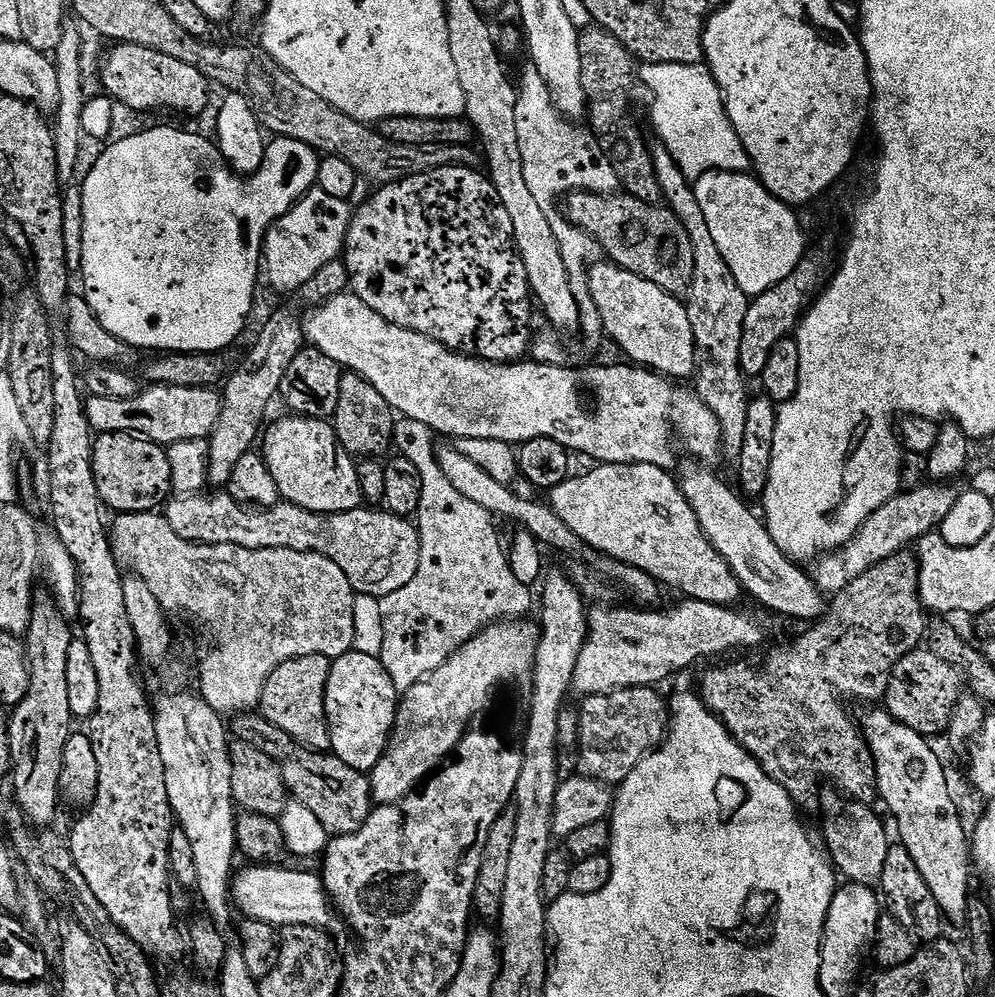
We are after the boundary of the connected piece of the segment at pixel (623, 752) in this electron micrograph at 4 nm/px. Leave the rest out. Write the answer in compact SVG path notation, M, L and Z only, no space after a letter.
M655 687L623 688L597 696L585 696L579 705L580 750L577 754L579 775L618 786L630 770L653 748L659 748L670 723L669 705Z

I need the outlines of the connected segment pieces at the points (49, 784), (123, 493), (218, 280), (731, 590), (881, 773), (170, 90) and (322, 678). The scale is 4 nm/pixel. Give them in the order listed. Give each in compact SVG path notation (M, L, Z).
M37 591L32 597L32 613L26 633L26 663L28 666L28 689L10 712L8 733L10 734L10 754L12 755L11 791L14 793L16 805L19 806L29 821L36 826L48 826L56 816L56 803L62 797L59 778L62 777L63 751L70 735L74 717L70 710L69 690L66 683L66 657L70 654L70 646L74 633L68 629L69 621L56 607L56 598L51 591Z
M125 432L99 433L92 441L92 469L100 500L105 509L112 511L113 508L116 514L153 511L173 495L167 451L142 436Z
M152 128L149 132L136 132L117 144L109 143L104 153L96 160L96 165L82 180L82 262L79 275L84 276L82 295L90 310L106 326L114 338L129 344L134 350L156 348L157 353L207 352L220 354L244 332L248 315L252 312L252 299L256 296L256 279L262 276L262 253L267 232L276 220L282 218L304 195L317 187L320 180L321 157L315 148L306 142L273 139L268 149L263 149L262 159L255 172L248 175L233 172L228 161L220 153L219 147L211 139L199 136L196 132L183 132L180 128Z
M597 463L592 466L585 476L569 475L568 478L561 482L556 488L551 489L550 505L554 514L578 536L585 546L589 549L593 548L597 554L603 554L612 560L620 560L622 563L629 564L632 567L637 567L638 570L645 571L646 574L659 581L665 589L677 588L681 593L681 597L689 600L697 600L698 602L710 602L711 604L726 604L729 606L737 603L736 599L742 596L742 589L740 583L736 580L735 574L730 570L730 566L726 562L726 558L722 558L722 554L718 554L718 550L714 550L714 546L706 538L706 534L702 530L702 526L698 522L698 518L694 514L694 510L690 506L690 502L686 502L684 491L680 489L677 477L671 471L659 468L653 464L601 464Z
M876 706L873 712L868 712L862 720L864 741L872 752L876 767L876 791L879 799L884 799L890 815L896 819L896 828L900 831L899 843L910 850L910 858L918 865L926 886L930 886L930 894L934 894L934 902L938 902L945 921L963 925L968 919L968 901L972 888L972 872L974 861L970 847L969 829L964 829L964 820L956 809L956 800L948 789L948 776L944 773L944 764L936 757L929 741L922 734L910 730L902 722L898 722L883 707Z
M117 43L108 56L108 61L100 68L103 91L111 96L117 105L125 104L136 112L148 112L151 108L169 108L172 112L185 112L196 116L208 108L208 88L210 82L194 66L169 58L158 50L146 46Z
M318 654L282 662L282 666L278 666L278 670L274 670L270 678L266 678L258 709L260 715L274 722L278 730L290 734L294 742L315 752L331 752L332 743L326 718L326 682L330 678L331 669L332 661L327 656Z

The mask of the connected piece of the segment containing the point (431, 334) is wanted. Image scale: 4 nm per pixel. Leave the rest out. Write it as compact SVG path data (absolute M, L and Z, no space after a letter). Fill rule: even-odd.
M451 164L433 172L418 174L393 184L377 187L365 203L352 213L348 236L344 242L342 261L349 272L351 291L359 300L366 302L366 306L370 306L370 310L382 314L382 318L386 318L406 330L426 334L426 338L446 346L452 352L460 352L463 356L475 356L481 360L490 360L493 364L507 364L529 355L530 332L528 336L528 327L532 324L534 300L528 287L526 266L522 266L522 258L518 254L514 242L514 225L510 222L510 214L506 214L506 206L502 206L500 199L496 197L492 181L483 171L475 172L476 170L472 166Z

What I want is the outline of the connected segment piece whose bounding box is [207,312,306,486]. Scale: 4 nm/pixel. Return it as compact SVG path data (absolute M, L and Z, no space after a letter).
M276 312L260 328L260 337L252 344L248 357L236 368L232 377L227 377L222 388L220 417L208 437L208 483L212 486L227 485L230 470L234 470L242 454L253 451L255 442L262 432L265 423L264 415L268 412L268 403L279 397L282 378L286 366L294 362L297 354L306 346L304 325L301 317L292 312Z

